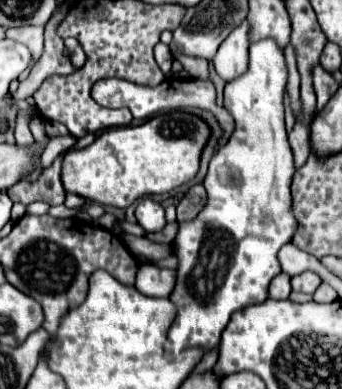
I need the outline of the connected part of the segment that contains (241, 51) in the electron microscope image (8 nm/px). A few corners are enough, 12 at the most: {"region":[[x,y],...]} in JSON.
{"region":[[241,23],[213,57],[229,83],[247,71],[247,23]]}

